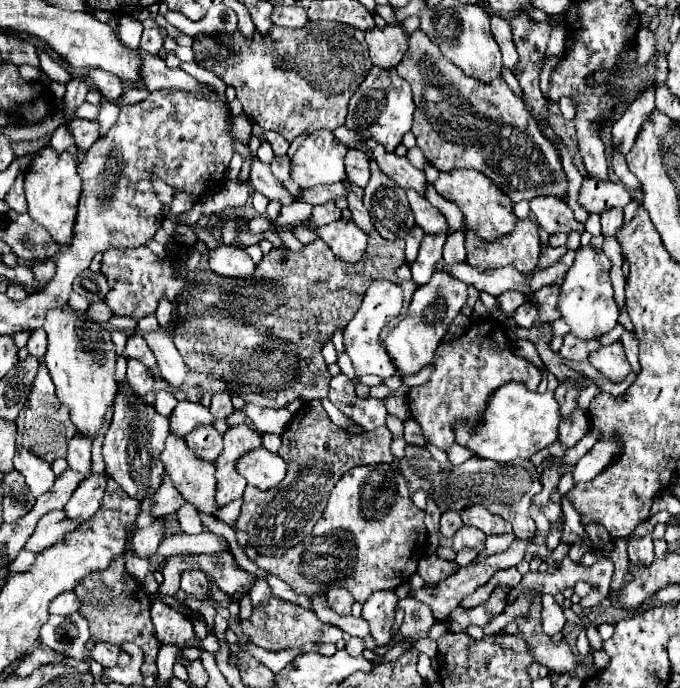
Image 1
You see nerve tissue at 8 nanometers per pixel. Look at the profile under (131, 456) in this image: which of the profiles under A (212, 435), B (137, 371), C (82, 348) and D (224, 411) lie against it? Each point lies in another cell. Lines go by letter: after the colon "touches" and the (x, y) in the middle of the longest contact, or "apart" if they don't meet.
A: apart
B: touches (131, 391)
C: touches (115, 396)
D: apart

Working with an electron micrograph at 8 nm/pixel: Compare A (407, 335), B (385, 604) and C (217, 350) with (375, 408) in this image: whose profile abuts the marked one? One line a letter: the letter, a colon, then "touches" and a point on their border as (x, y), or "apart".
A: apart
B: apart
C: touches (329, 387)

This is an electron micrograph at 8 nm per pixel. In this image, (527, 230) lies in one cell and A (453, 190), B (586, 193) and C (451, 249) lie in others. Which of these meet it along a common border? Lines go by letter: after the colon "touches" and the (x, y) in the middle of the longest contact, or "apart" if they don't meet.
A: touches (491, 239)
B: apart
C: touches (464, 246)

